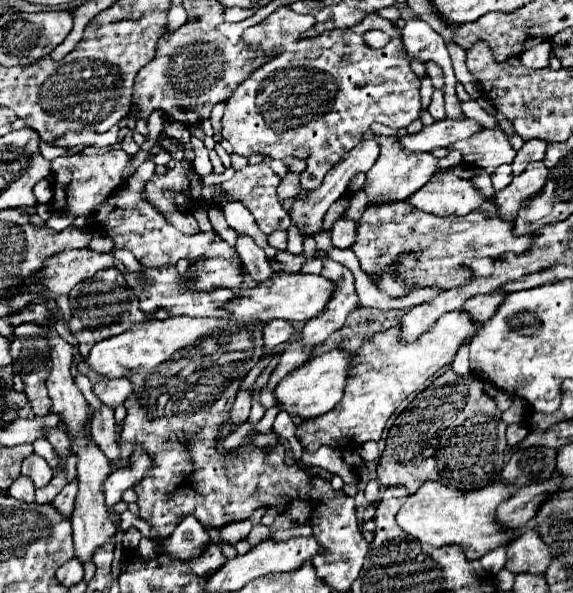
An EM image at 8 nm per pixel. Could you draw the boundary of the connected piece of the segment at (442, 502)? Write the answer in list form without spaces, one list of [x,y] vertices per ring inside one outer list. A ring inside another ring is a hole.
[[[426,481],[416,493],[408,495],[404,507],[396,515],[396,523],[412,537],[430,545],[456,543],[468,559],[480,559],[486,551],[506,545],[512,539],[510,531],[502,531],[494,521],[496,507],[510,497],[510,485],[490,483],[488,487],[474,491],[450,489],[436,481]]]

